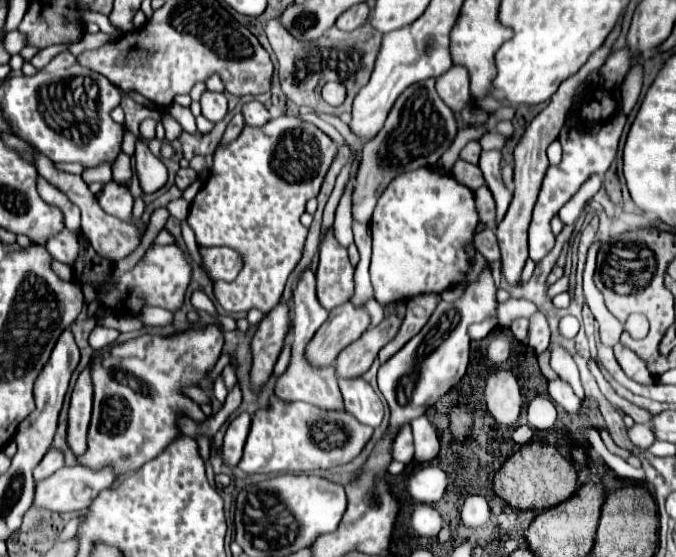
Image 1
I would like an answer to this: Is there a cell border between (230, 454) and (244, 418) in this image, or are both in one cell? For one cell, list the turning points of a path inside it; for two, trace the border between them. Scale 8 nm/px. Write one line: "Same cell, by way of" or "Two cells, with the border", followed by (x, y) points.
Same cell, by way of (234, 454)

